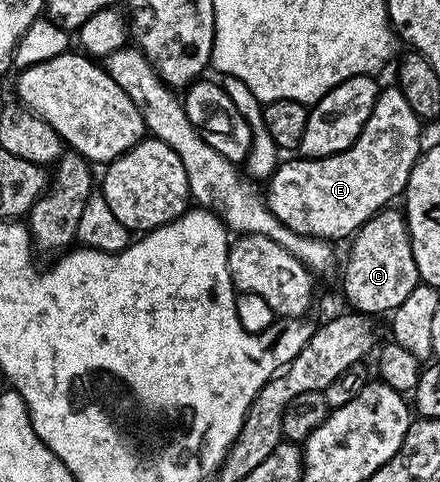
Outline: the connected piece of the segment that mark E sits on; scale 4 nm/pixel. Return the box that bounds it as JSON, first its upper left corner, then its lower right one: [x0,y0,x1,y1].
[266,87,422,242]

